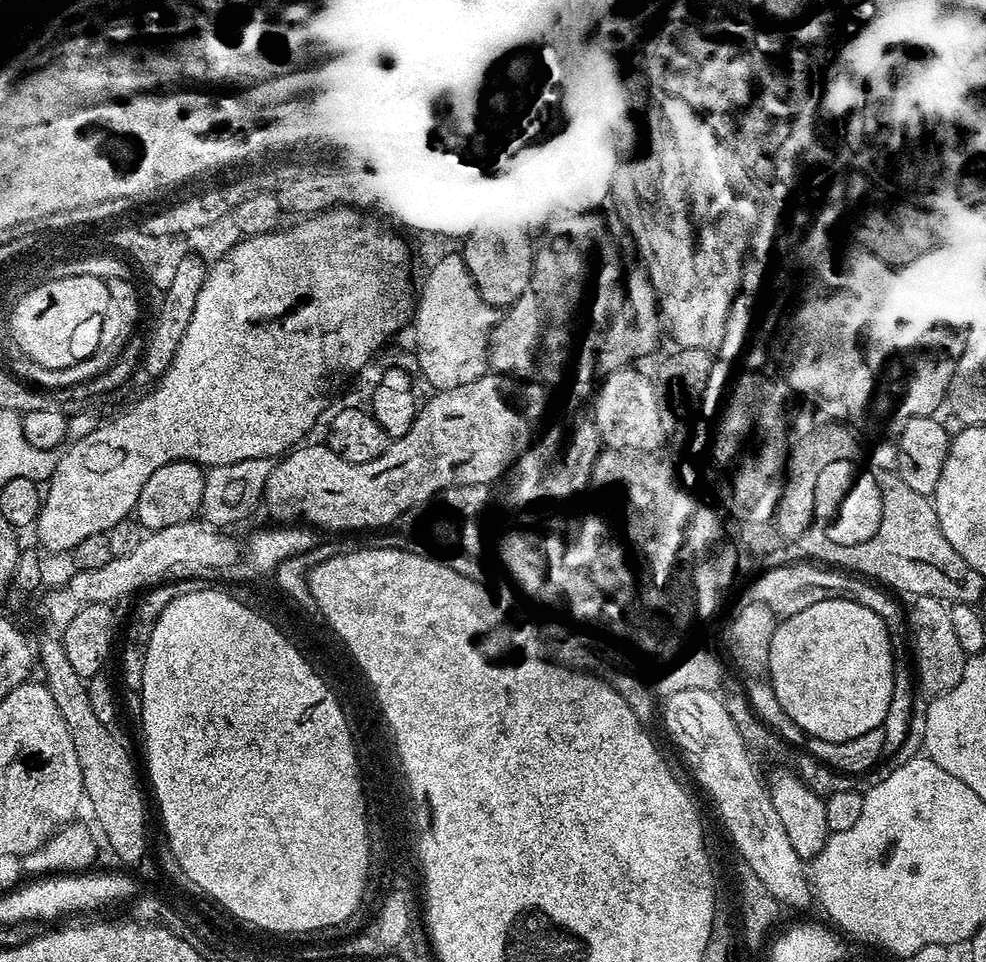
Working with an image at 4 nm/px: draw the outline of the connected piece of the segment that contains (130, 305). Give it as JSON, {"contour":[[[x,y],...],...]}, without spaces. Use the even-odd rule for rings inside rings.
{"contour":[[[131,279],[107,281],[110,302],[106,302],[106,314],[102,318],[102,338],[98,338],[98,346],[94,354],[90,354],[90,358],[65,368],[47,368],[41,364],[24,362],[20,372],[18,371],[19,379],[40,390],[59,390],[81,384],[102,374],[102,370],[109,368],[118,358],[118,354],[122,354],[128,341],[137,335],[136,323],[140,320],[140,296],[132,283]]]}

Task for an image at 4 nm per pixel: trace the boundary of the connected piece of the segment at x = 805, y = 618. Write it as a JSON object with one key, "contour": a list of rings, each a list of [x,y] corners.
{"contour":[[[824,601],[809,606],[801,613],[787,617],[783,622],[777,623],[776,630],[770,637],[769,660],[766,665],[766,676],[777,695],[780,703],[780,711],[787,719],[797,724],[798,728],[804,731],[805,737],[814,739],[824,739],[826,742],[846,742],[847,739],[856,738],[860,734],[883,725],[887,716],[892,696],[892,668],[893,668],[893,641],[890,639],[890,629],[884,625],[885,617],[876,613],[874,610],[867,609],[858,602],[850,601]]]}

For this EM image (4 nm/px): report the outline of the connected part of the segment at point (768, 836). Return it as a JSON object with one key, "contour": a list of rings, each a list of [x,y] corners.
{"contour":[[[678,690],[662,704],[662,720],[672,740],[684,751],[690,767],[696,771],[696,780],[708,791],[716,803],[724,828],[740,851],[743,863],[758,874],[766,889],[785,909],[808,908],[814,904],[814,889],[806,871],[805,861],[790,846],[790,838],[768,797],[765,781],[760,781],[752,765],[749,745],[740,736],[734,719],[728,713],[725,697],[713,690]]]}

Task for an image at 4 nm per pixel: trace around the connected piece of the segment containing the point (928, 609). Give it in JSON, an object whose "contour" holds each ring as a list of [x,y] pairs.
{"contour":[[[918,596],[911,603],[907,631],[910,633],[910,652],[914,657],[915,679],[919,687],[924,687],[928,694],[948,692],[954,686],[958,686],[958,678],[962,678],[966,659],[966,654],[958,642],[958,634],[954,630],[949,605],[933,596]]]}

